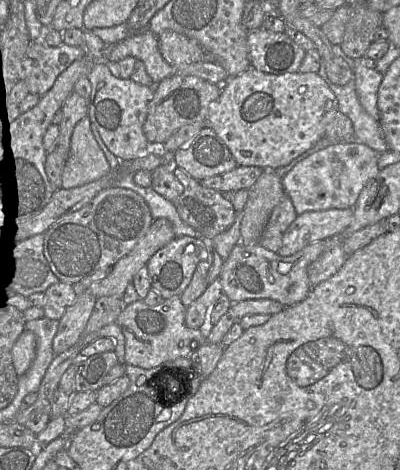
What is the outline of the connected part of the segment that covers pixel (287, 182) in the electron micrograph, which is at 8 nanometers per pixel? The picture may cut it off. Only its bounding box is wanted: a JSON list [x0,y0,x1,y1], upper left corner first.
[282,144,380,215]

